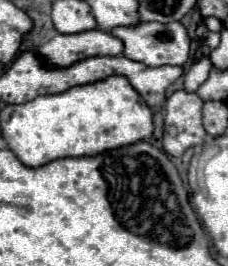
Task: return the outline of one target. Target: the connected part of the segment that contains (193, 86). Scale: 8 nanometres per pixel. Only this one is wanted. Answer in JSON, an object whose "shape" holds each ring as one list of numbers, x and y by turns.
{"shape":[[201,55,201,59,193,61,185,73,185,91,197,91,199,85,209,77,211,61,207,55]]}

